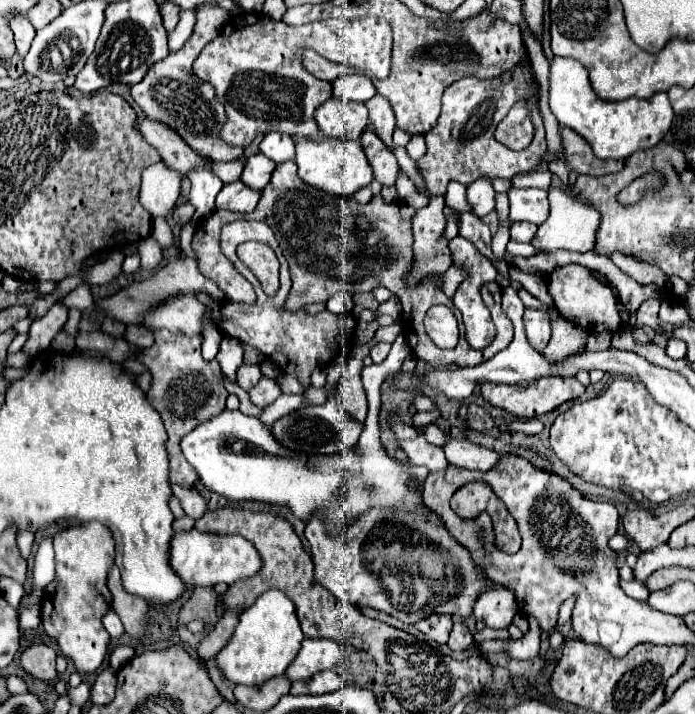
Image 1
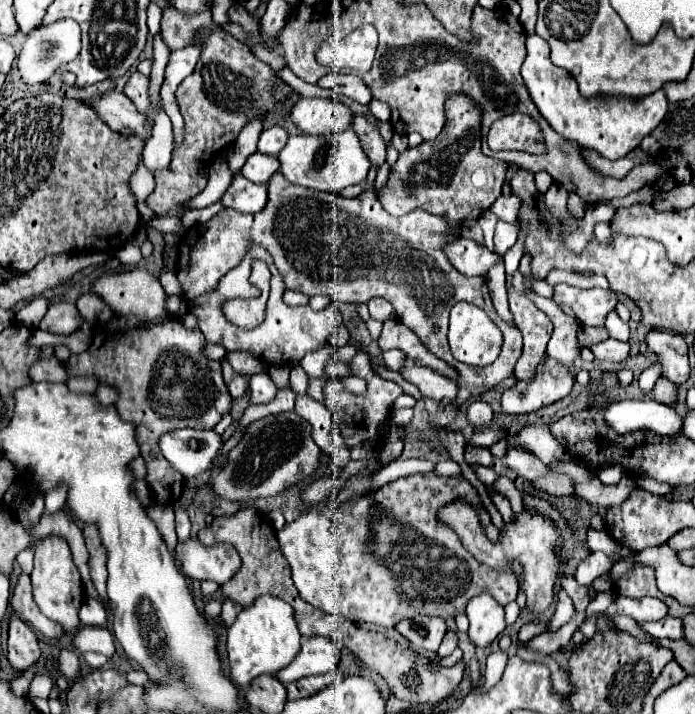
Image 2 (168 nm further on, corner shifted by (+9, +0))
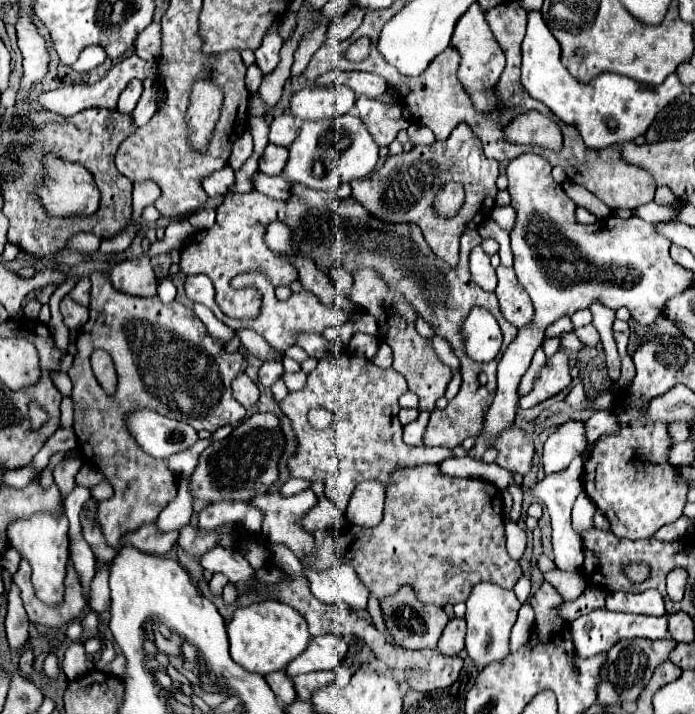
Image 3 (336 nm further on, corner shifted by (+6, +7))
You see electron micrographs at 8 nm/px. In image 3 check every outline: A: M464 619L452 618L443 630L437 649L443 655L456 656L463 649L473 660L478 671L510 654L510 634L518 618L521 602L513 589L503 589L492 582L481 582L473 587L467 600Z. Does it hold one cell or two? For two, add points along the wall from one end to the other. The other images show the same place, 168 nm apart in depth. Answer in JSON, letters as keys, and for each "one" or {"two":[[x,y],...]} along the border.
{"A":{"two":[[464,618],[465,633],[464,648]]}}

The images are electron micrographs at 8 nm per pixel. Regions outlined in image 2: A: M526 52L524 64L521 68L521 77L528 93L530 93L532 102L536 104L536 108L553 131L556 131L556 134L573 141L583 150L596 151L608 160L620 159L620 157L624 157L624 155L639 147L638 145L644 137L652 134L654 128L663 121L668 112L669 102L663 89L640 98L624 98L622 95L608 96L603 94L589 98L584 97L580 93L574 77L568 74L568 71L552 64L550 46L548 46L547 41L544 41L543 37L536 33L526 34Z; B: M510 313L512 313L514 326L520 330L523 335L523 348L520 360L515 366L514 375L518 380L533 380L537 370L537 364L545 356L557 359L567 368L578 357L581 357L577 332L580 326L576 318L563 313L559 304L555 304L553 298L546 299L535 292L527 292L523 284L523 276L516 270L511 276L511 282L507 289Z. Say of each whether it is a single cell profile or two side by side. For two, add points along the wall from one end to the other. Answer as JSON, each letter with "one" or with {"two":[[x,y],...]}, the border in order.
{"A":"one","B":{"two":[[509,285],[525,294],[552,323],[552,331],[545,349],[546,355]]}}

